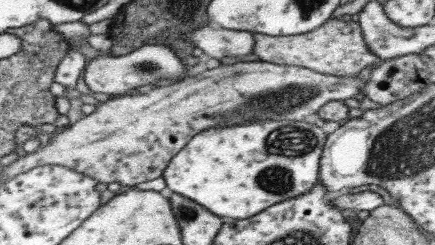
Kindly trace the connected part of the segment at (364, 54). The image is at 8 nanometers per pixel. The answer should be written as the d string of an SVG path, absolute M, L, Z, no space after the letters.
M328 19L320 27L305 34L271 36L252 33L254 45L252 55L263 62L277 65L304 67L320 74L334 77L356 78L365 67L376 63L376 56L366 47L358 22Z

